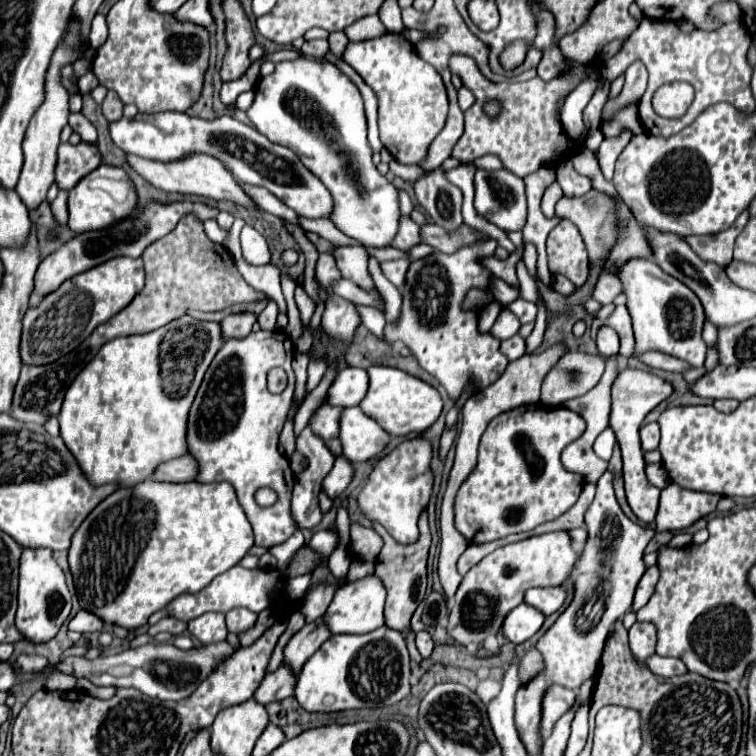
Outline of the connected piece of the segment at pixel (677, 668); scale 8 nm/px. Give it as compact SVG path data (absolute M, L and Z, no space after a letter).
M653 653L651 659L647 659L647 667L659 677L677 677L687 673L687 667L683 661L675 657L661 657L657 653Z

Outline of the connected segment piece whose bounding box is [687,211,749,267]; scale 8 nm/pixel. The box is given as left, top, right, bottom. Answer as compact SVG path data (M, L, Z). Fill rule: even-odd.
M743 211L743 215L739 215L739 219L735 221L733 227L729 227L727 231L721 231L719 235L703 235L703 237L687 237L687 243L693 247L693 251L705 259L705 261L713 261L721 267L725 267L727 263L731 263L733 259L733 245L737 235L741 233L741 229L745 227L745 223L749 221L749 211Z

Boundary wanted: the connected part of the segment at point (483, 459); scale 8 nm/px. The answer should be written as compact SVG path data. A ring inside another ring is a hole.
M523 405L507 413L497 415L481 437L479 461L469 479L461 485L455 499L455 525L469 543L487 543L511 533L531 531L545 521L553 521L575 505L581 489L583 477L569 473L561 465L561 451L573 443L585 431L585 421L565 407L545 407L545 405Z

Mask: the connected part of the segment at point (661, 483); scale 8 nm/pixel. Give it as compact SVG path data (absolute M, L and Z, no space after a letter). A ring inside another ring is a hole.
M647 463L645 465L645 473L647 473L649 483L655 485L655 487L659 487L659 489L663 489L663 487L669 485L667 483L667 473L663 471L663 465L661 463Z

